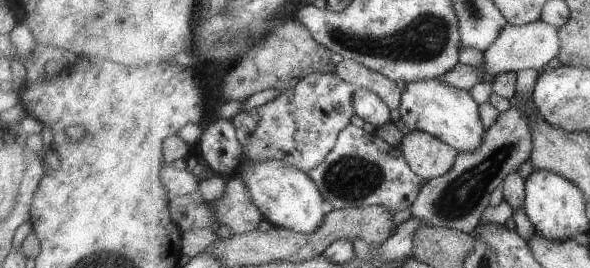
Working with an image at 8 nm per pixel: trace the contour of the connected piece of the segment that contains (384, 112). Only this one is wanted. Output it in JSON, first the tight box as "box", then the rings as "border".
{"box":[354,88,392,128],"border":[[[366,88],[357,89],[354,106],[356,114],[376,128],[386,126],[392,120],[391,106],[388,106],[388,103],[375,91]]]}

